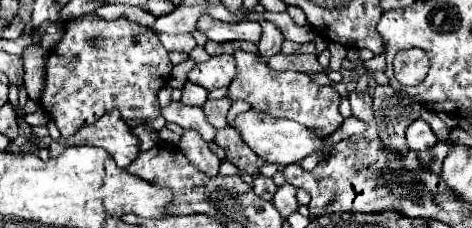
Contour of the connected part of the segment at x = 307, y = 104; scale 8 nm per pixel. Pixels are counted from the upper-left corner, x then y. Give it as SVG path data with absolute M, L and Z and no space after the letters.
M244 50L234 52L234 60L236 76L228 88L228 96L232 100L248 100L252 108L270 112L274 118L296 120L310 128L316 136L330 136L342 124L344 118L338 112L340 94L334 88L318 86L302 72L274 72L268 68L264 58Z

